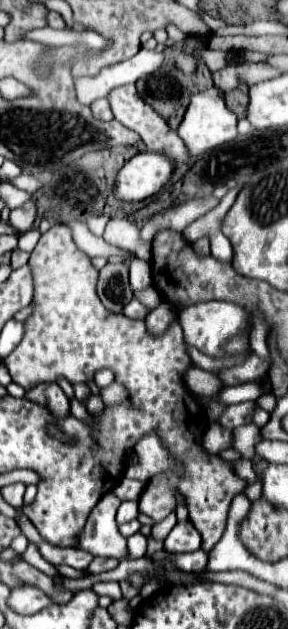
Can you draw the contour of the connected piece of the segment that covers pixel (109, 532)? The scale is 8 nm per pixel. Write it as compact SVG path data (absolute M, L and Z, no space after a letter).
M107 493L91 511L83 531L79 531L75 547L99 557L121 559L127 551L127 541L115 523L115 511L119 505L121 501L113 493Z

